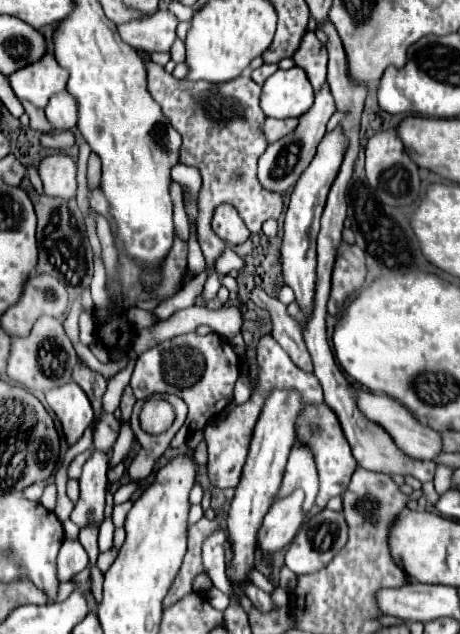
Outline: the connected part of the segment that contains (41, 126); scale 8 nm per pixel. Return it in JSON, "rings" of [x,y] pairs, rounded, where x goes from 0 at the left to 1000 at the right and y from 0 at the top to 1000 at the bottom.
{"rings":[[[50,161],[50,167],[54,167],[54,177],[59,177],[63,186],[67,186],[67,196],[63,196],[63,199],[67,199],[72,205],[80,205],[80,208],[111,208],[111,205],[115,205],[111,196],[102,192],[93,174],[76,170],[76,167],[63,164],[63,161]]]}

